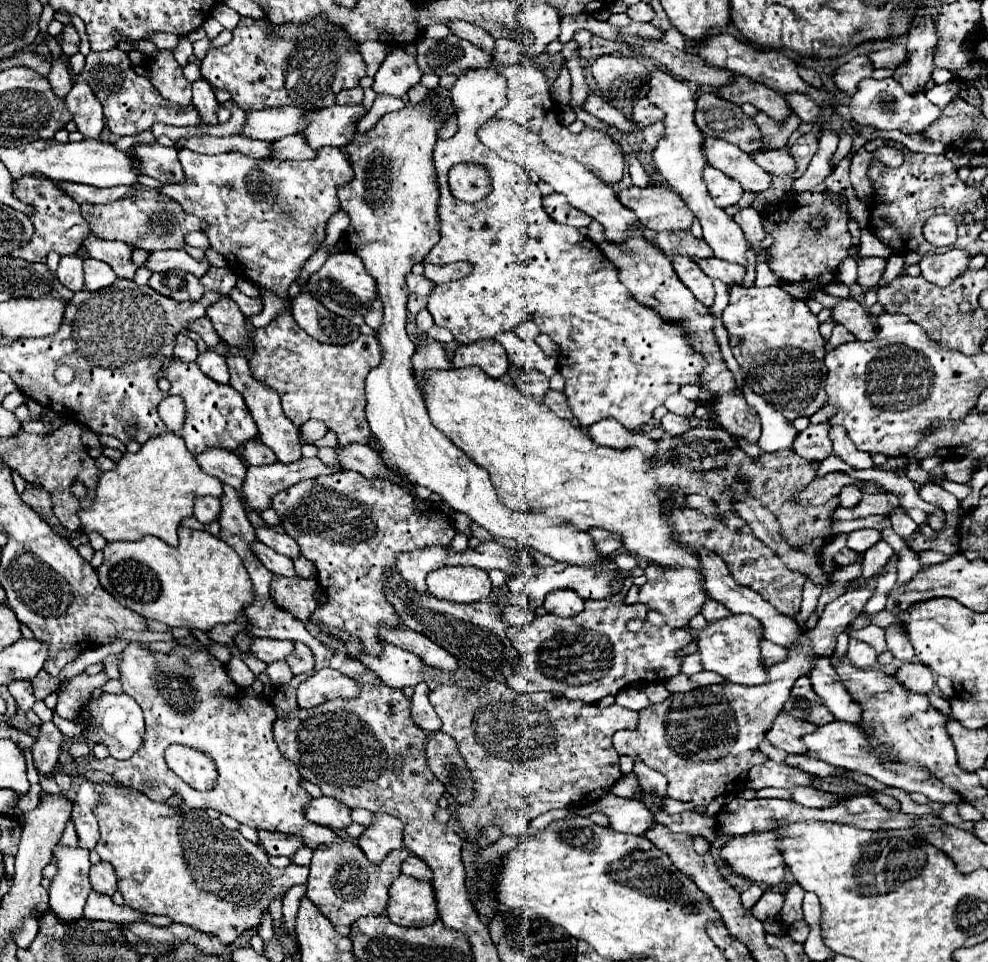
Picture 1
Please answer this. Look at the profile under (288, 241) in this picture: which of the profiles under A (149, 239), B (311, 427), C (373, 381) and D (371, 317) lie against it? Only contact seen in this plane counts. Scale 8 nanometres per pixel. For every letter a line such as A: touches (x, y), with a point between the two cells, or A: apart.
A: touches (184, 210)
B: apart
C: touches (345, 183)
D: apart

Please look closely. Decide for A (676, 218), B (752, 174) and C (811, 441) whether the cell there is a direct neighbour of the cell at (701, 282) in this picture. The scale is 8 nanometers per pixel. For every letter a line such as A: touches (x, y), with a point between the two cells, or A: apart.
A: apart
B: apart
C: apart

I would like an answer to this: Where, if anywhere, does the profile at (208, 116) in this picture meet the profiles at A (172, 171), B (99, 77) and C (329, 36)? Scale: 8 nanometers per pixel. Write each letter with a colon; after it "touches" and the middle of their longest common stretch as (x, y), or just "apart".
A: apart
B: touches (198, 112)
C: touches (208, 82)

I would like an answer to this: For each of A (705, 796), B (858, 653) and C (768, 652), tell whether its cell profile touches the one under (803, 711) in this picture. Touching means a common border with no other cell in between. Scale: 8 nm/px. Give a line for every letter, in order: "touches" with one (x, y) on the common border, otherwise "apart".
A: touches (786, 702)
B: apart
C: apart

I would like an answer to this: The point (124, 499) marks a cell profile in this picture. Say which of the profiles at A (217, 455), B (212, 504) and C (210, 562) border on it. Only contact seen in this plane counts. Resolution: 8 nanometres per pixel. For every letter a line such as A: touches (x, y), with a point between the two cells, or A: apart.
A: touches (207, 472)
B: touches (202, 496)
C: touches (153, 536)

